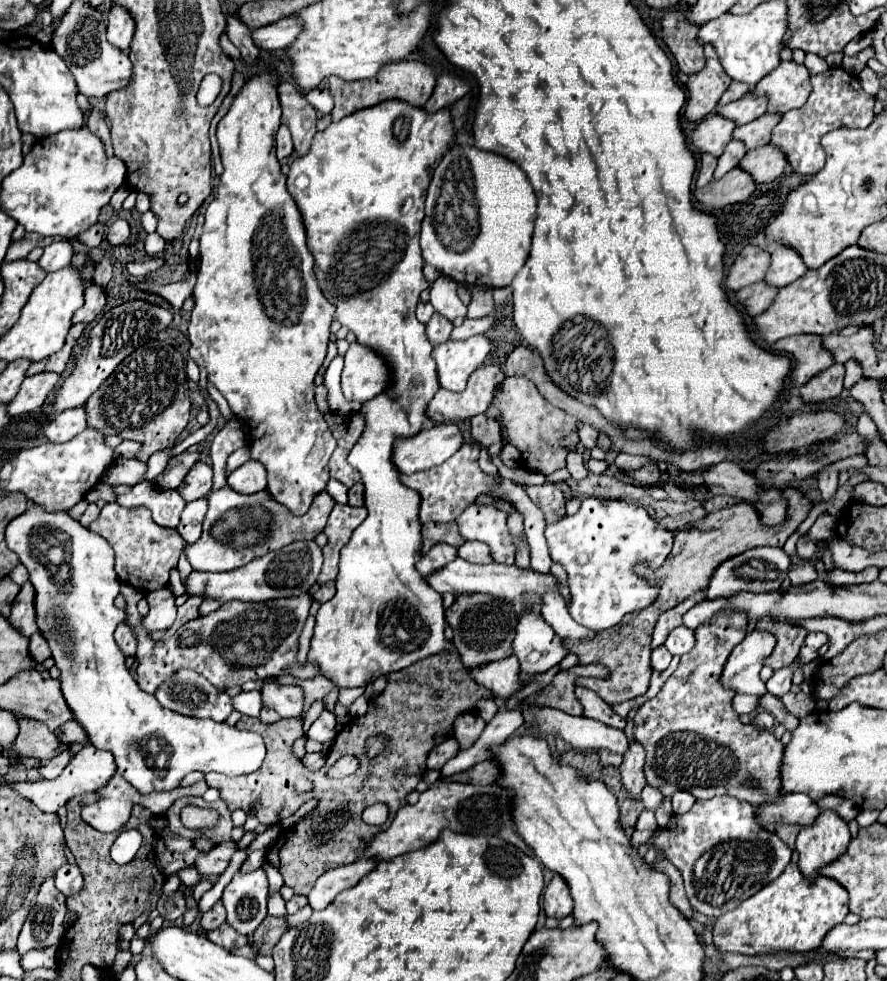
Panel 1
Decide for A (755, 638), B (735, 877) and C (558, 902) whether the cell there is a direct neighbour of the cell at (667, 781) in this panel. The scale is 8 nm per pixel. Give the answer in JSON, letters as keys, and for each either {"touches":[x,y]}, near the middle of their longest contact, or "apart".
{"A":{"touches":[725,665]},"B":{"touches":[731,796]},"C":"apart"}

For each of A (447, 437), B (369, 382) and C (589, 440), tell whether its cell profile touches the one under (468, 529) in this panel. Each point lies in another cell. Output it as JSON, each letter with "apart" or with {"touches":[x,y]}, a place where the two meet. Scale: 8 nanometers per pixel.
{"A":"apart","B":"apart","C":"apart"}

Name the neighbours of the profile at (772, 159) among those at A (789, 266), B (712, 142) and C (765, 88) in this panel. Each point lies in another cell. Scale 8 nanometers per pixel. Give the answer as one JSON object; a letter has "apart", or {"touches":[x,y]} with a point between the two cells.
{"A":"apart","B":"apart","C":"apart"}

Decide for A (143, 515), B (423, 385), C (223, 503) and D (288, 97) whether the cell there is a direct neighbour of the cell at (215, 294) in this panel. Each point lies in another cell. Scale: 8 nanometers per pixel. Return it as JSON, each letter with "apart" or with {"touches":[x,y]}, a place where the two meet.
{"A":"apart","B":{"touches":[309,249]},"C":{"touches":[287,507]},"D":{"touches":[279,101]}}

